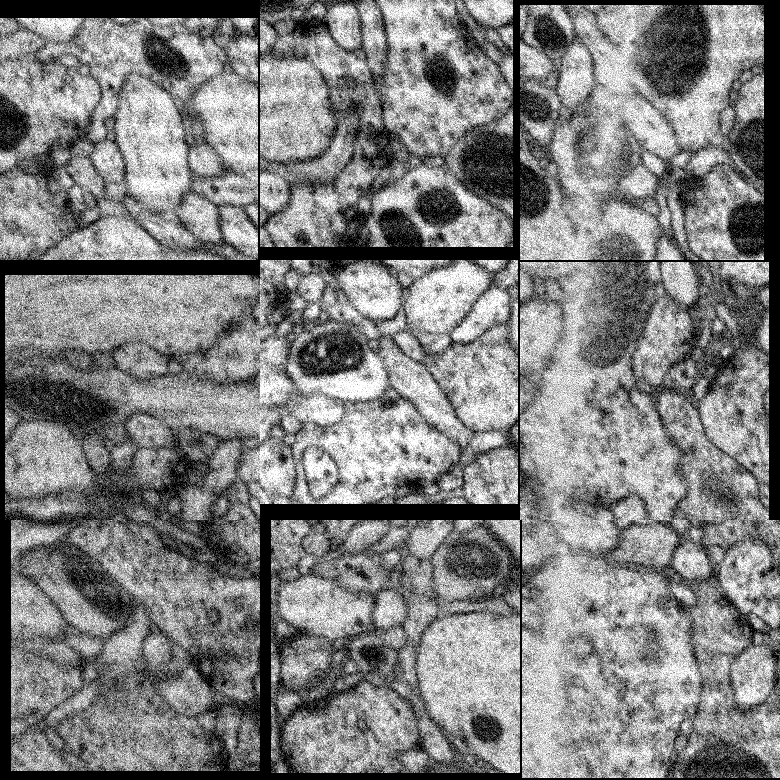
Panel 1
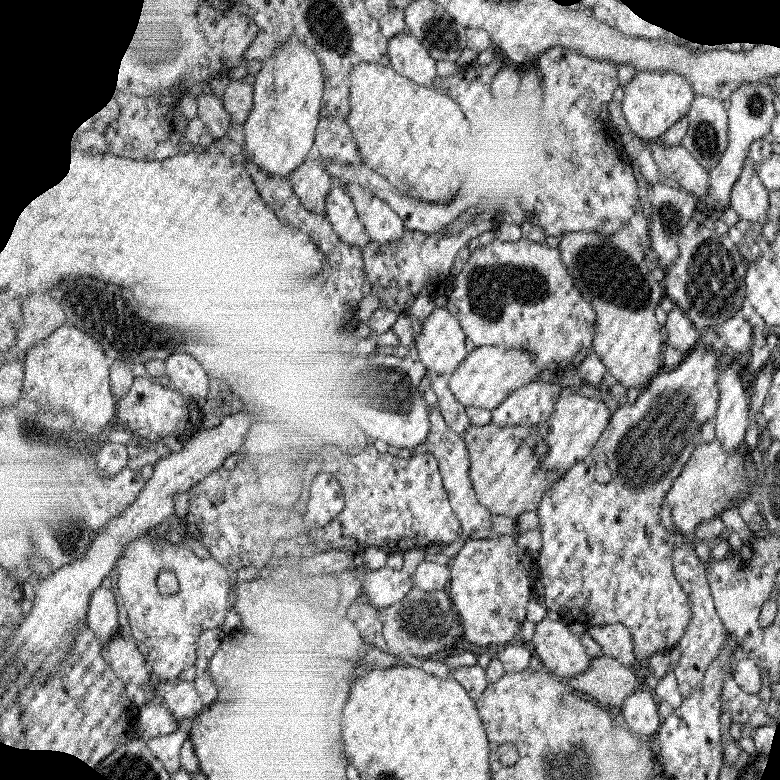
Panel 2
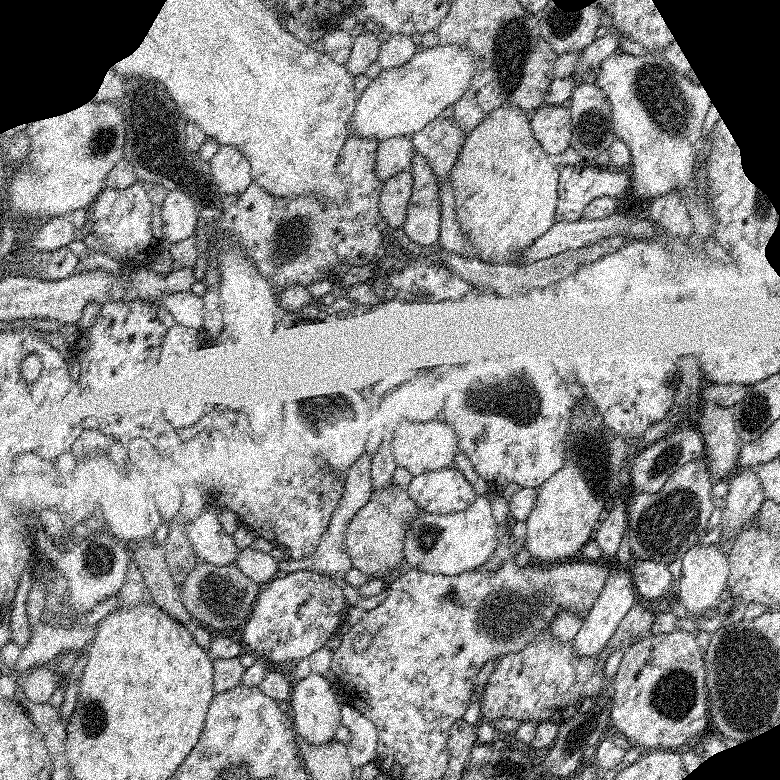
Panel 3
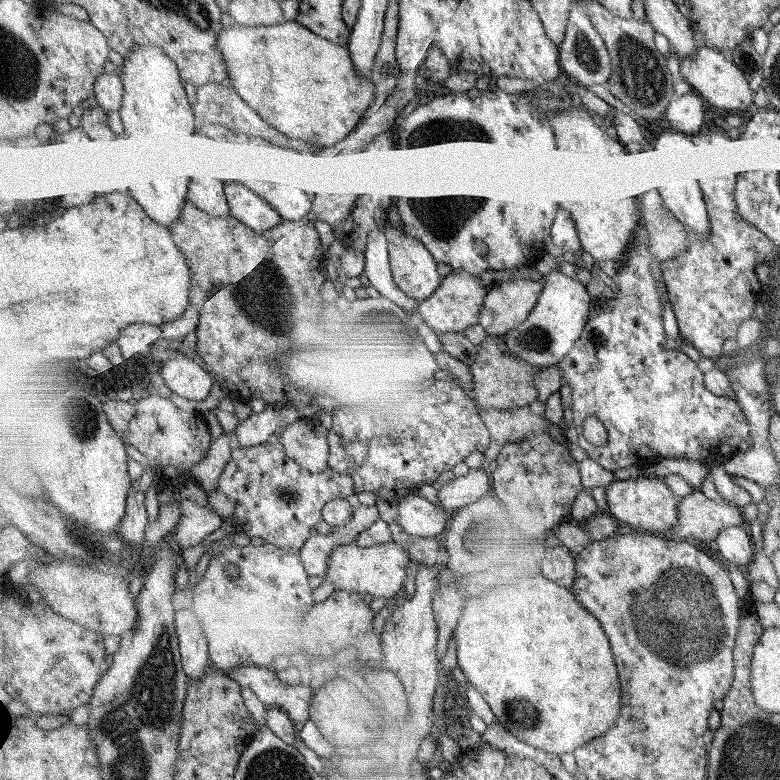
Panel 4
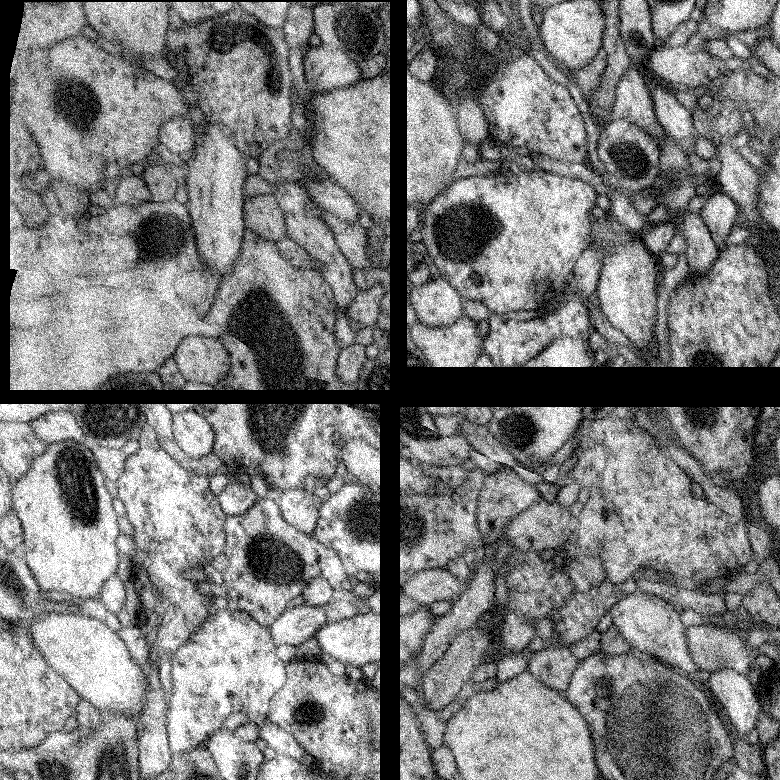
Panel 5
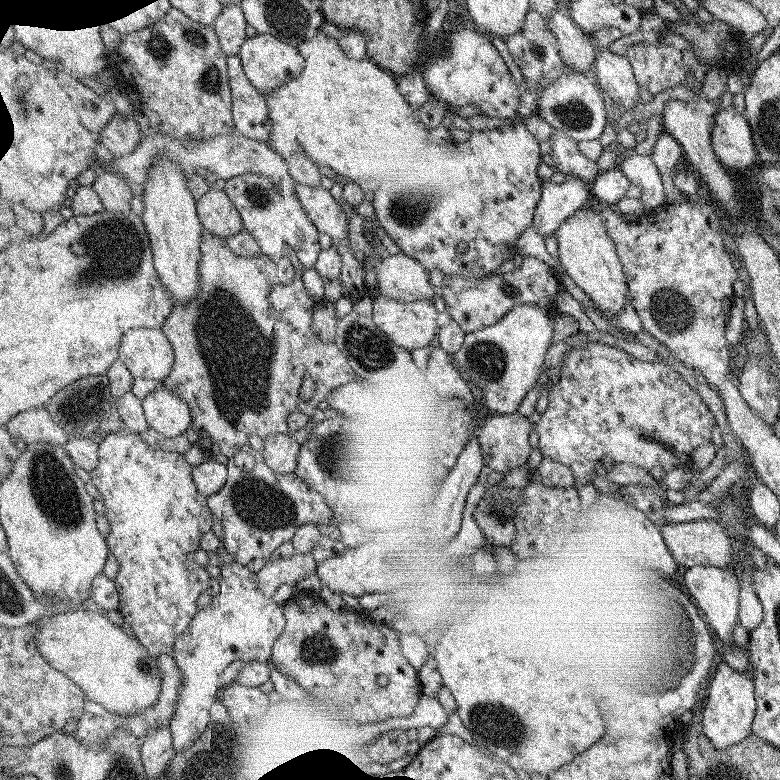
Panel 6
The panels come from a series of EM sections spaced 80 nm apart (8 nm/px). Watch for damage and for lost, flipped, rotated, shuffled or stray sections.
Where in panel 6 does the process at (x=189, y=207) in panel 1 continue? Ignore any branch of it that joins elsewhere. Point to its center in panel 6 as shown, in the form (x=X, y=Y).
(x=220, y=216)

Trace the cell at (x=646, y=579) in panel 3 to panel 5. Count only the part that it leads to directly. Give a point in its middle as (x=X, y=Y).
(x=720, y=212)

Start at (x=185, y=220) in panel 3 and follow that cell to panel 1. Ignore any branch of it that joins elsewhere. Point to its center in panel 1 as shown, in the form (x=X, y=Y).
(x=146, y=432)

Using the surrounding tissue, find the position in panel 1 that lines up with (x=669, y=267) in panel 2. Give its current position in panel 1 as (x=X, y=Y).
(x=555, y=160)

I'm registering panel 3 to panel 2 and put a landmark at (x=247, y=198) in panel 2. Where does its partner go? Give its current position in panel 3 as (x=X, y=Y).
(x=337, y=124)

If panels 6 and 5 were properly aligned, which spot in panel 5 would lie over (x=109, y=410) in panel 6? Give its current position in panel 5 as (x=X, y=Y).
(x=140, y=421)

